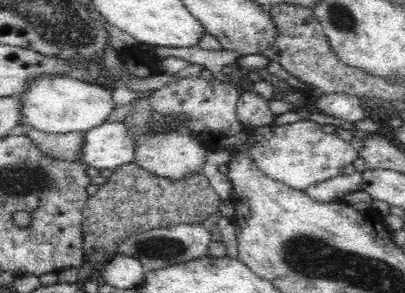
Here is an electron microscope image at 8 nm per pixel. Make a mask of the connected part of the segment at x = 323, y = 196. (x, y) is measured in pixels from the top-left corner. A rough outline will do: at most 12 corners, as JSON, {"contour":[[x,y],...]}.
{"contour":[[362,172],[337,175],[308,186],[304,193],[318,203],[341,201],[359,193]]}

